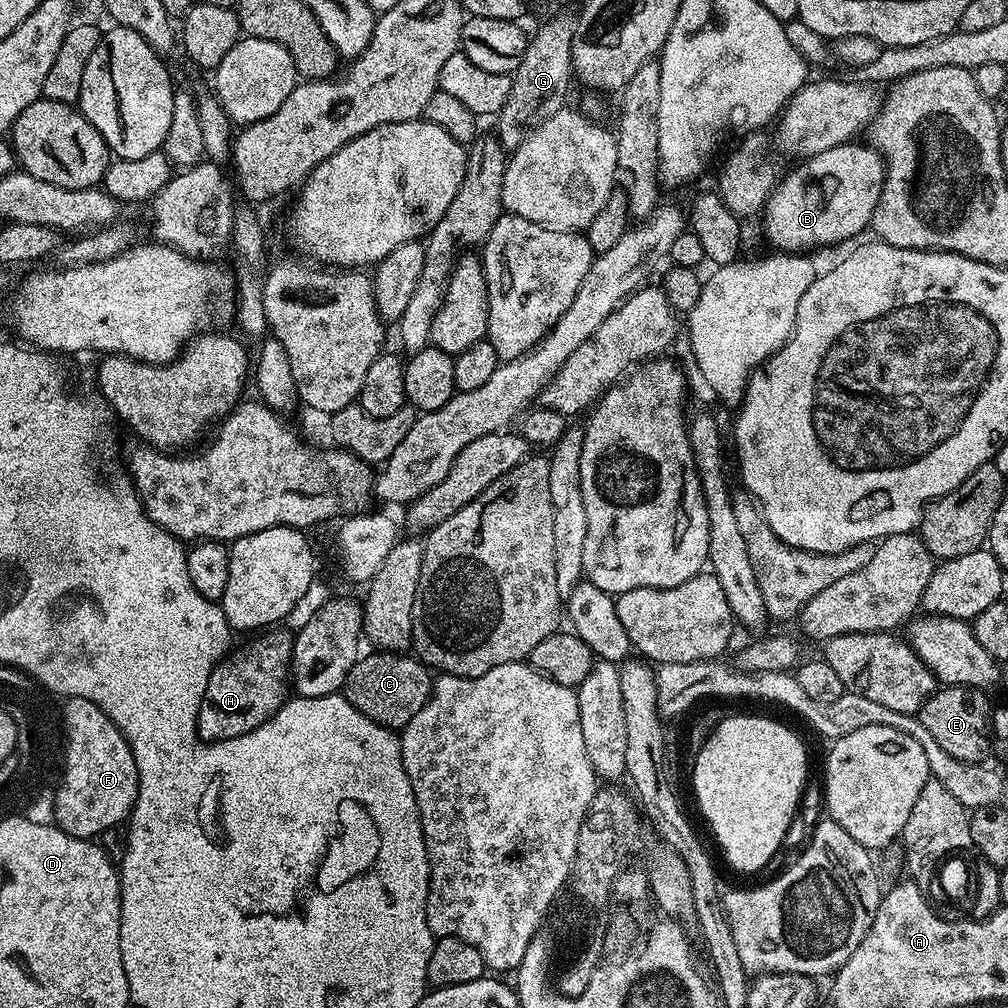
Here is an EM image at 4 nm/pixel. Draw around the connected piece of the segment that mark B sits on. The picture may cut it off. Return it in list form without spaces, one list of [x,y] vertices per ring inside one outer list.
[[[864,142],[839,144],[830,150],[822,150],[822,154],[801,159],[797,164],[800,165],[785,180],[783,177],[777,183],[764,205],[764,232],[773,244],[773,249],[781,253],[800,254],[808,250],[804,248],[824,248],[827,244],[852,240],[863,228],[867,229],[871,225],[884,185],[884,159],[875,148]]]

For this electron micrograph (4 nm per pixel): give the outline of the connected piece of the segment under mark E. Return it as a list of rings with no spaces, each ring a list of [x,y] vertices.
[[[940,686],[931,698],[921,706],[918,717],[922,726],[930,730],[930,735],[951,757],[962,762],[979,764],[987,761],[988,752],[993,751],[992,743],[992,708],[983,691],[979,688],[961,688],[959,686]]]

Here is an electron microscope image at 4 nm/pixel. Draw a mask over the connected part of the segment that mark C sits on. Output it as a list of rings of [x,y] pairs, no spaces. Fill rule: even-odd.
[[[372,650],[361,655],[354,666],[350,666],[350,674],[346,674],[346,682],[342,695],[366,718],[384,728],[403,730],[408,725],[410,718],[426,706],[432,696],[434,683],[433,673],[427,664],[416,659],[412,654],[398,652],[385,652]]]

